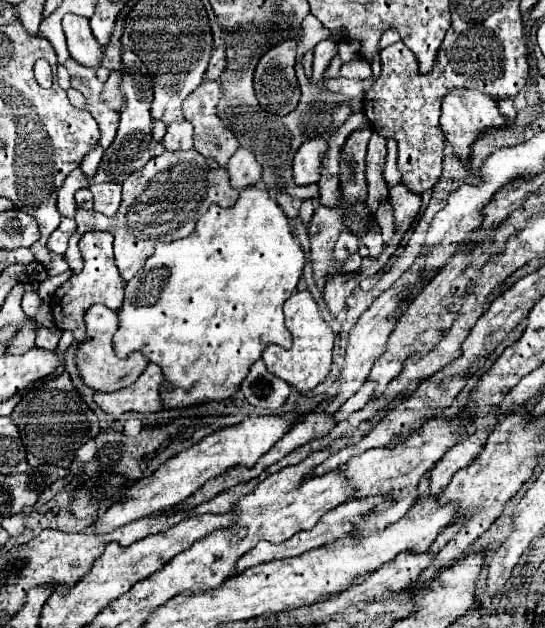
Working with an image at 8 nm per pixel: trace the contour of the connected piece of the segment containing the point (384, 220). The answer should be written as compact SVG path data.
M385 200L385 202L377 208L375 218L377 218L377 224L381 226L383 240L385 240L385 244L389 246L389 244L391 244L391 238L393 238L393 232L395 232L395 216L393 216L393 210L391 210L389 200Z

